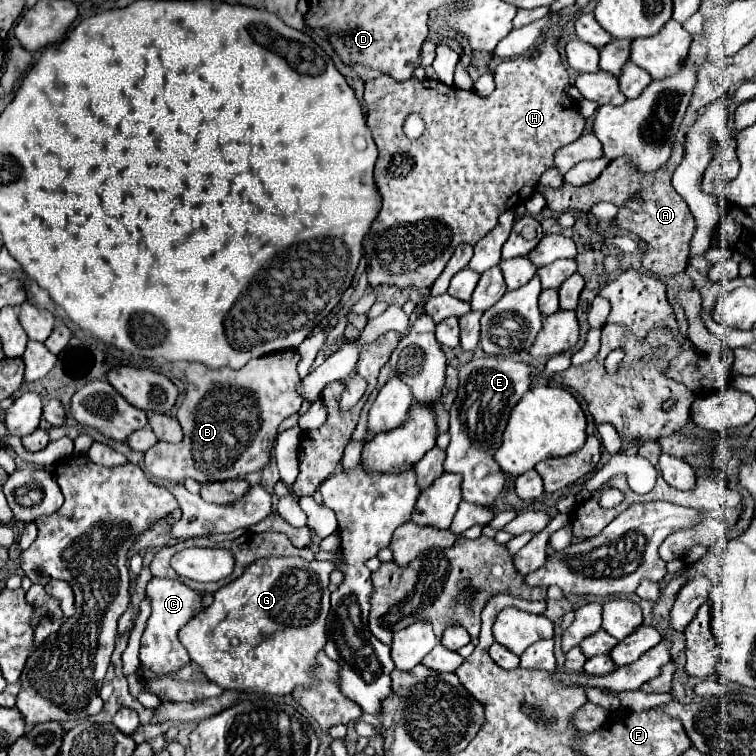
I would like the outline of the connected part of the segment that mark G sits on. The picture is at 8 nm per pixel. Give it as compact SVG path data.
M339 552L337 558L333 560L325 560L325 562L317 562L317 560L301 560L301 558L269 558L269 560L257 560L255 564L251 564L249 568L245 568L245 572L241 574L241 578L233 580L229 586L219 588L213 596L213 604L209 608L205 608L205 612L201 612L199 616L195 616L181 632L179 632L179 640L181 644L187 648L191 660L201 668L201 672L215 682L217 686L221 686L223 690L237 690L237 692L245 692L245 694L265 694L265 696L287 696L293 692L293 688L303 686L309 688L315 682L313 670L317 666L317 654L325 648L327 644L327 636L325 636L325 618L329 614L329 574L337 568L337 560L341 562L343 556Z

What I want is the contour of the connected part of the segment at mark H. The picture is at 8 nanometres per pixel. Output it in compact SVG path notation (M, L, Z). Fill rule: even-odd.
M555 38L543 40L537 46L537 50L533 50L529 56L519 56L519 58L511 58L511 60L501 62L495 68L495 84L497 86L495 86L493 94L487 96L487 98L477 96L473 90L461 90L461 88L447 86L447 84L443 84L439 80L431 80L431 78L419 80L415 76L409 78L407 82L397 82L391 76L383 74L383 76L379 76L375 80L369 80L365 84L363 98L365 98L365 104L367 104L367 124L369 124L369 130L371 130L373 138L375 138L375 144L379 148L379 158L377 158L377 166L375 166L375 182L377 182L377 188L379 188L379 192L383 196L383 208L381 208L377 220L373 222L371 232L365 236L365 242L363 242L365 258L367 258L367 264L369 264L369 270L367 270L369 288L377 288L381 284L395 284L399 288L405 288L405 286L431 288L431 284L443 272L445 264L451 260L457 244L471 244L471 246L475 246L487 232L491 232L495 228L497 218L499 218L499 214L503 210L507 210L507 208L511 210L521 200L527 200L533 194L541 174L553 164L555 150L575 142L583 134L585 118L577 112L577 102L573 98L569 98L569 94L567 94L569 74L567 74L567 68L563 66L563 62L561 62ZM409 114L419 114L423 118L423 122L425 122L425 132L417 140L409 140L405 136L405 132L403 132L403 124L405 124L405 118Z

